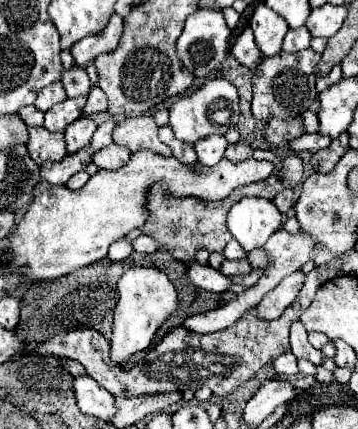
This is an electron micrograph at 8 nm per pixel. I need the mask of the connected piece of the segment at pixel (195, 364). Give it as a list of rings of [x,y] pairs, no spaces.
[[[334,259],[332,263],[318,265],[314,271],[306,275],[306,283],[302,291],[298,293],[296,301],[276,319],[276,321],[264,321],[258,317],[256,309],[248,309],[234,325],[226,327],[224,331],[198,335],[190,333],[182,327],[174,327],[170,333],[166,333],[150,351],[148,357],[138,361],[134,369],[118,369],[110,361],[110,345],[108,341],[92,329],[80,329],[56,335],[54,339],[46,341],[44,345],[36,347],[38,355],[58,355],[66,359],[74,359],[84,365],[86,373],[106,391],[110,391],[114,397],[126,397],[126,395],[156,395],[156,393],[168,393],[168,391],[196,391],[200,387],[208,387],[216,397],[226,397],[234,393],[236,389],[244,387],[248,379],[252,379],[266,363],[272,363],[278,355],[290,351],[288,335],[290,325],[300,319],[302,311],[306,311],[326,281],[338,275],[342,259]]]

